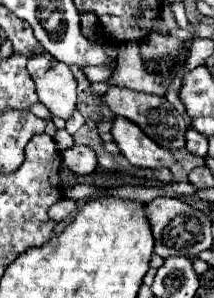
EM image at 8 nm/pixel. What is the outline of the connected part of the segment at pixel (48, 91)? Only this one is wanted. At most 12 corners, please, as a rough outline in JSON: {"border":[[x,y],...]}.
{"border":[[40,54],[28,62],[40,102],[58,118],[76,110],[70,68]]}

